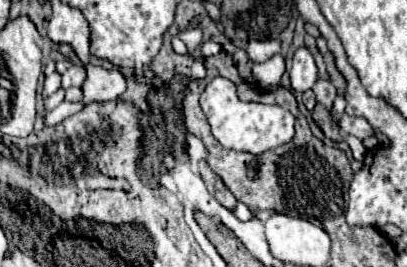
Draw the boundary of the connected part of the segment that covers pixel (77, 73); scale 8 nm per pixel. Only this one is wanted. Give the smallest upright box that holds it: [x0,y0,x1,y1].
[63,66,85,90]

